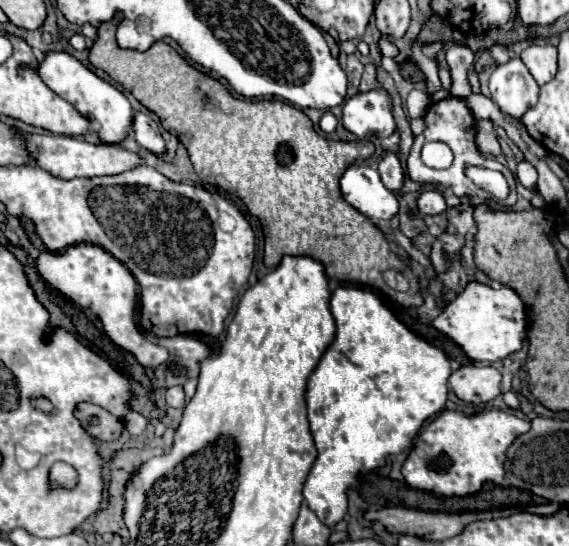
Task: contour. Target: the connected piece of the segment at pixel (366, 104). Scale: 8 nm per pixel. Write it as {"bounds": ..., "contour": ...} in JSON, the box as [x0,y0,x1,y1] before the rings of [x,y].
{"bounds":[342,90,394,138],"contour":[[[384,90],[358,92],[342,106],[342,126],[358,138],[384,138],[394,132],[390,98]]]}

